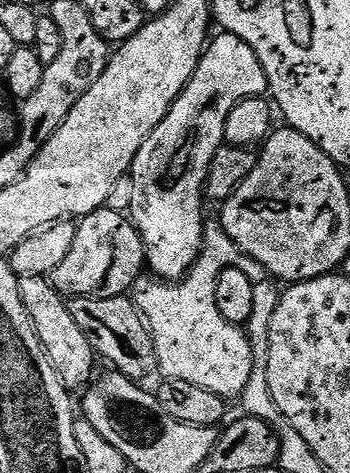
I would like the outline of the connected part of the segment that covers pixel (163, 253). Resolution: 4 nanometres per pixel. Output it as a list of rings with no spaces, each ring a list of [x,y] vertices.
[[[221,32],[218,35],[206,45],[205,55],[199,60],[185,90],[177,97],[164,120],[151,132],[151,136],[147,136],[143,148],[139,148],[133,161],[131,173],[135,180],[135,193],[128,213],[145,245],[148,269],[167,282],[184,278],[201,251],[201,198],[206,197],[205,182],[209,179],[215,152],[219,152],[225,142],[225,125],[227,116],[231,116],[231,108],[248,98],[260,98],[269,89],[267,72],[263,72],[263,64],[259,64],[259,56],[255,56],[252,48],[234,34]]]

